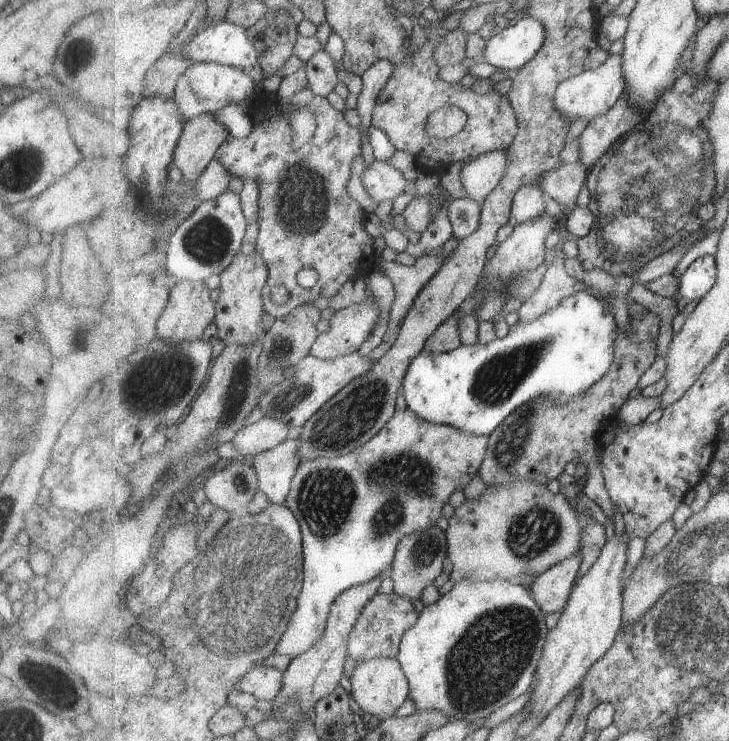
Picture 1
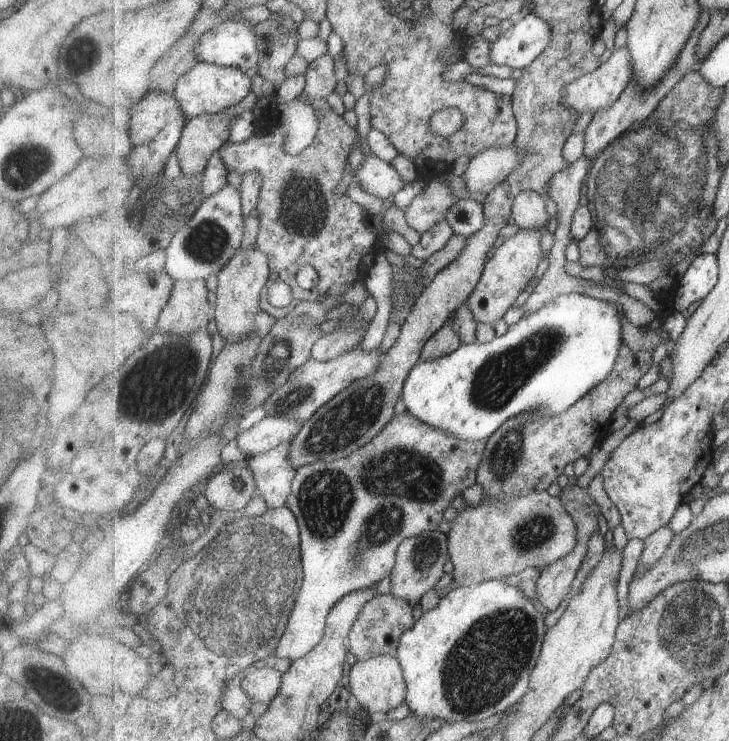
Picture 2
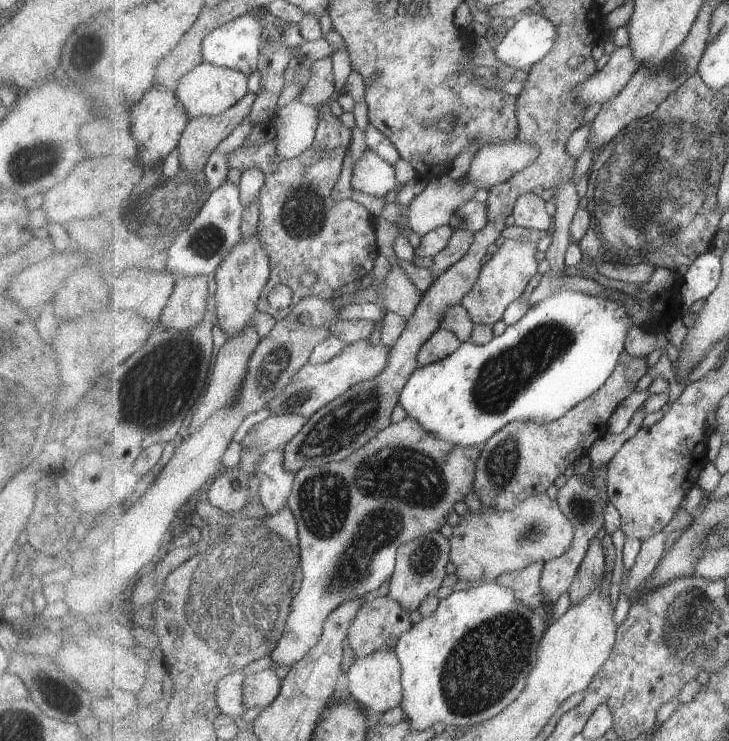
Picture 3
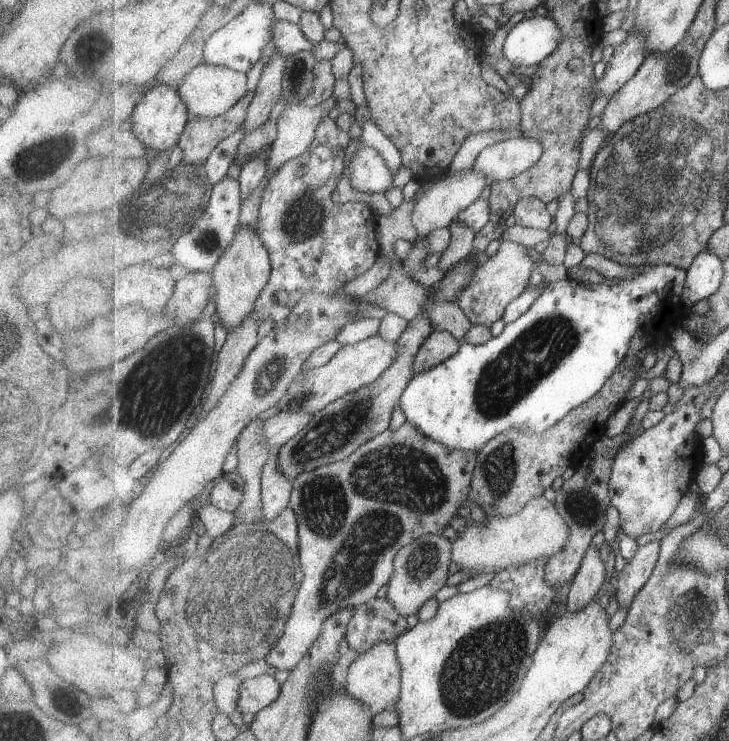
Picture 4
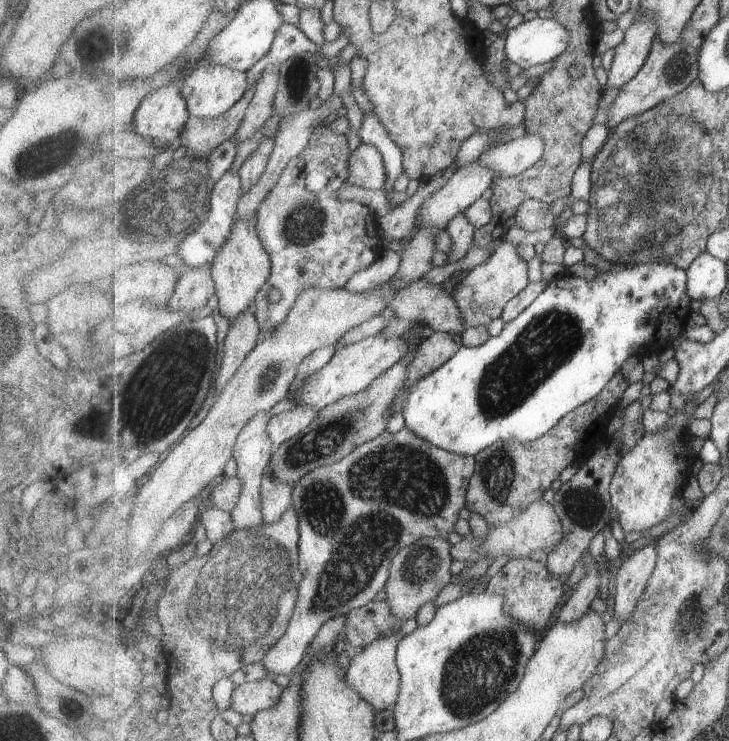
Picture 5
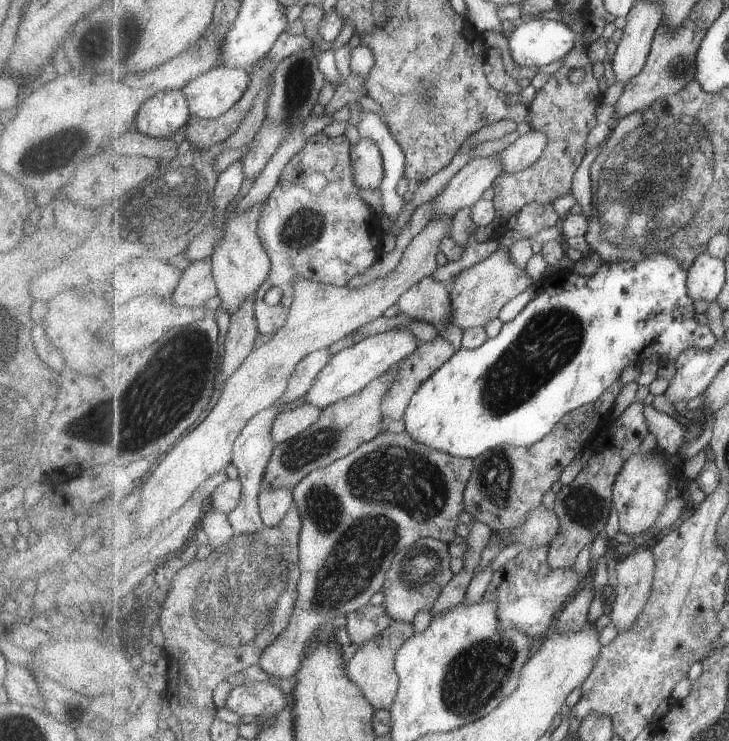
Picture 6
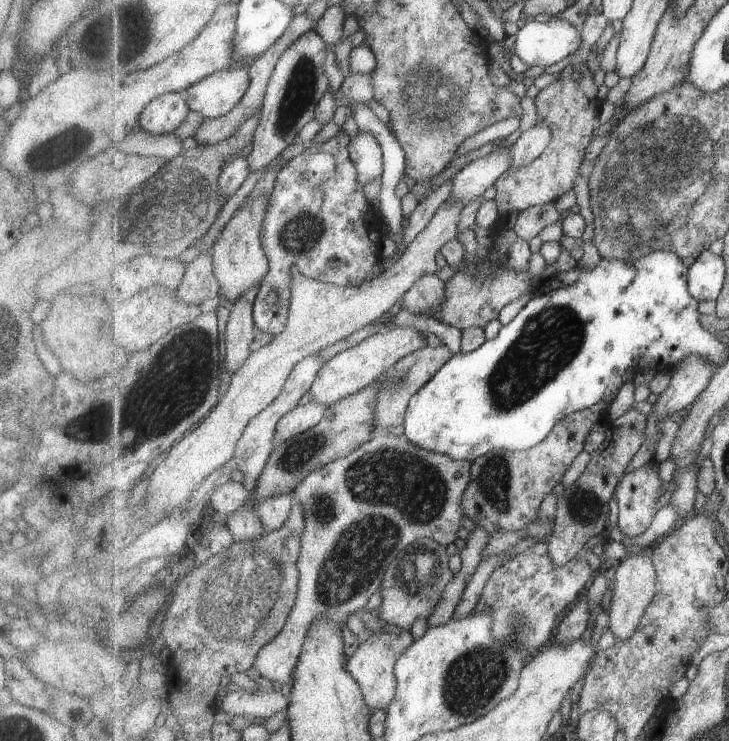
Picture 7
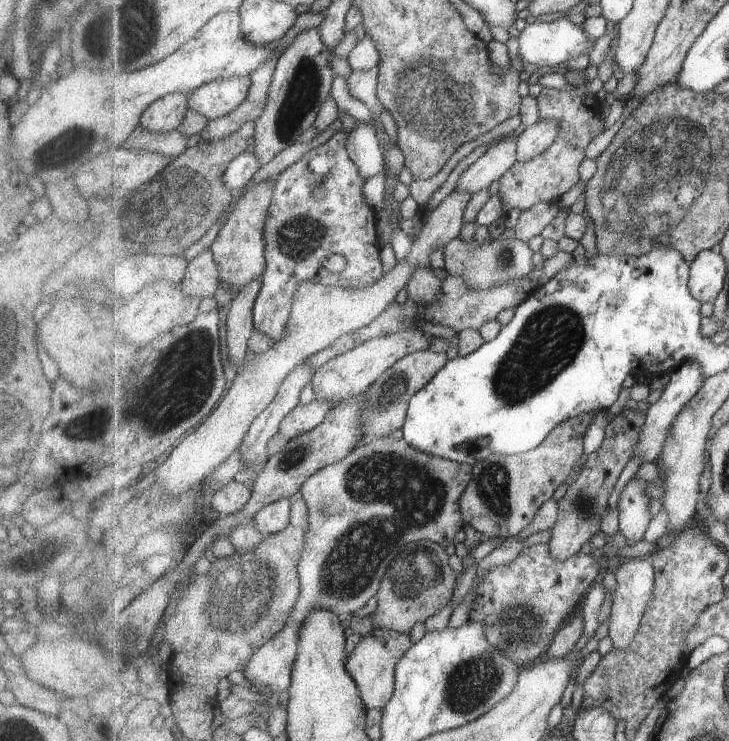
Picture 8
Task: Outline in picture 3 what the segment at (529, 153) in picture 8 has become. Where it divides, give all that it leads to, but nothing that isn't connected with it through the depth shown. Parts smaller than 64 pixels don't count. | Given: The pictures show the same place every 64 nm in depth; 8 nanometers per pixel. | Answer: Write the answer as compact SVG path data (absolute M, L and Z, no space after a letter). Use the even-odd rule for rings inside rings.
M519 137L502 143L489 143L472 158L466 177L478 188L490 190L525 170L540 154L540 148Z

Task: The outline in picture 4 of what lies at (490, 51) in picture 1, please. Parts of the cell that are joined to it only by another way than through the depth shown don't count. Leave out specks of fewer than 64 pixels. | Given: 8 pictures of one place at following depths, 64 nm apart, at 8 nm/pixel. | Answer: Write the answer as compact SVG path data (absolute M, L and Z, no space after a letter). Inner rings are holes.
M550 16L522 19L505 38L503 56L515 66L540 65L562 43L562 28Z

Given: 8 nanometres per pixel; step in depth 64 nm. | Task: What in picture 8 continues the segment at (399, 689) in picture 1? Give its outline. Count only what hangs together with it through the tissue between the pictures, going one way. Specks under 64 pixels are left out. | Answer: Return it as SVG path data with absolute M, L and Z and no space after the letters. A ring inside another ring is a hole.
M379 629L361 637L349 654L346 667L354 677L368 709L382 710L390 702L396 689L396 668L398 662L414 645L409 635L391 629Z

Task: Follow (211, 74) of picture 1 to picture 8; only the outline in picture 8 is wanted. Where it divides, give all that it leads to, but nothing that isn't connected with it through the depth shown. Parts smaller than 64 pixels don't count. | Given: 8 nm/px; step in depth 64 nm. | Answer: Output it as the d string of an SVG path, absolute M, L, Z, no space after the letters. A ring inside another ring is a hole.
M250 76L211 81L189 95L190 108L211 121L227 116L247 100L251 85Z

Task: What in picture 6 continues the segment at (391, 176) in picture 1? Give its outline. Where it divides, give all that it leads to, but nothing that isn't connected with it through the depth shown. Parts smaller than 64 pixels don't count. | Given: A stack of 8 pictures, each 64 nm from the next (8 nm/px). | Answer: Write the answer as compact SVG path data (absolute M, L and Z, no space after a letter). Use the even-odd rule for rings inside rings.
M360 138L350 152L355 180L361 189L379 189L384 179L384 158L373 139Z

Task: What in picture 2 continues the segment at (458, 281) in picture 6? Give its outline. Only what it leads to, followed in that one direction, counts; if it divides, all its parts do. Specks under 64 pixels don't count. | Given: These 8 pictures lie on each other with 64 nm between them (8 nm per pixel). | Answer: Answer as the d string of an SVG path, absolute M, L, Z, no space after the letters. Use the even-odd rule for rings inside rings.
M551 228L521 229L514 237L500 241L492 257L486 262L478 287L466 302L478 323L495 325L499 319L503 319L505 312L517 302L521 292L535 279L537 266L545 257L545 253L541 251L541 236Z

